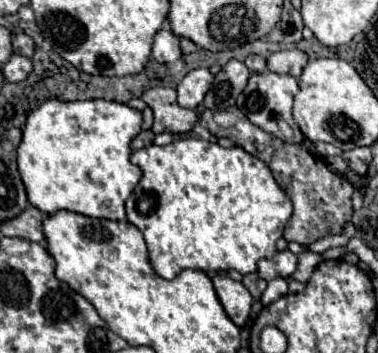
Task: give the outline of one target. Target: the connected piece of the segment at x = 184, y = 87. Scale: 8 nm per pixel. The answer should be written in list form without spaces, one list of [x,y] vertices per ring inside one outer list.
[[[195,69],[183,77],[177,85],[177,103],[187,109],[195,109],[209,91],[213,75],[209,69]]]

